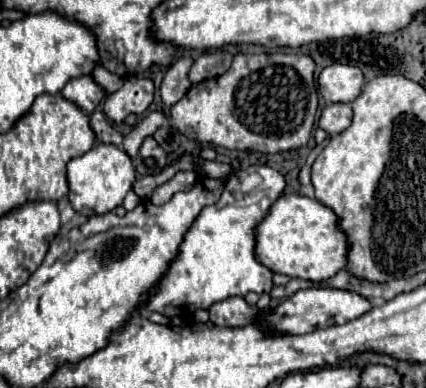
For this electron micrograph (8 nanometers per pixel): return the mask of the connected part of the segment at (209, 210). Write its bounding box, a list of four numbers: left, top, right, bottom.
[145,166,285,316]

